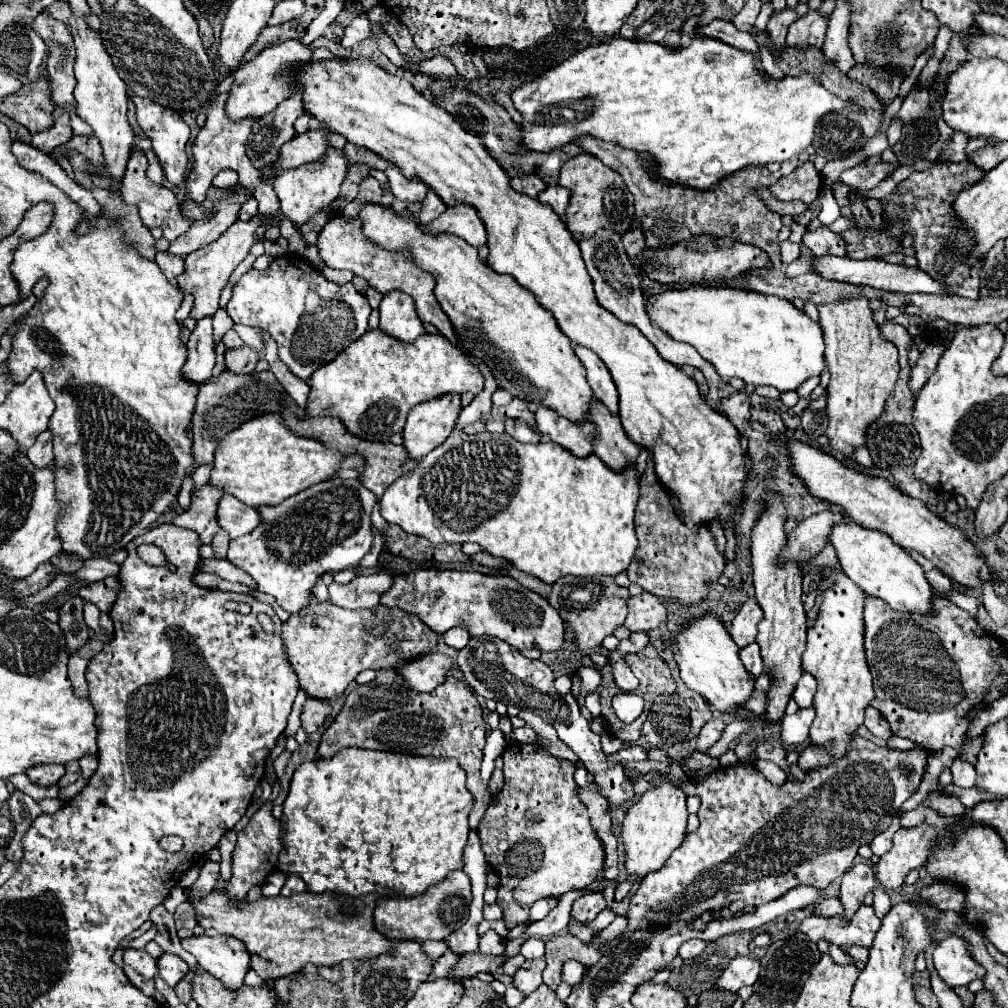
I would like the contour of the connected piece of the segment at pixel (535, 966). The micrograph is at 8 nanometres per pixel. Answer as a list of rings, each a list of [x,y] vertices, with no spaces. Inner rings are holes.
[[[545,958],[525,960],[525,964],[515,974],[515,988],[523,994],[531,994],[541,984],[543,968],[545,968]]]

